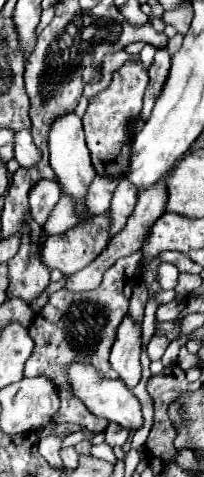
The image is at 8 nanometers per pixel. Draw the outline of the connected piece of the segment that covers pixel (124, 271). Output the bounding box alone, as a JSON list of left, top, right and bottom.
[24,250,142,432]

